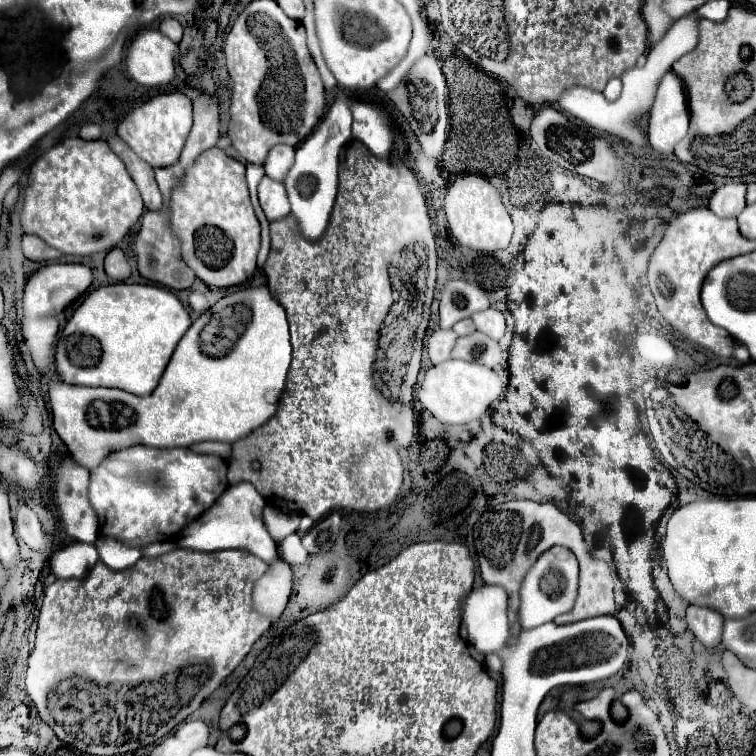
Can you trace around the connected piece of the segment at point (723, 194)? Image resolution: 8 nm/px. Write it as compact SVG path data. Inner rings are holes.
M729 182L713 194L713 198L709 202L709 208L721 218L735 218L745 208L745 194L747 194L745 184Z

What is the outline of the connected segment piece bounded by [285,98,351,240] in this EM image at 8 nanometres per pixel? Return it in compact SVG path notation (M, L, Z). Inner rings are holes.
M337 98L335 104L325 114L325 118L321 120L321 124L297 148L295 164L285 178L285 188L291 202L291 214L299 222L303 236L309 240L317 240L325 232L325 226L329 222L329 214L337 194L339 152L347 142L351 142L351 110L347 100Z

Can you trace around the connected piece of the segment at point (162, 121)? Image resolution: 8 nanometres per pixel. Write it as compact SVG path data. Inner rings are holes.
M181 92L159 94L151 98L149 102L127 114L125 120L117 126L119 138L127 142L153 168L171 166L179 160L189 130L191 130L191 100Z

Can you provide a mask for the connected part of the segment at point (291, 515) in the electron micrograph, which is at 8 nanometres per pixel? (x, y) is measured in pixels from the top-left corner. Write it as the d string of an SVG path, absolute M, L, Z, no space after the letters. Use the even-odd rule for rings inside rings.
M267 504L263 516L265 516L265 526L275 542L281 542L299 528L299 512L295 510Z

